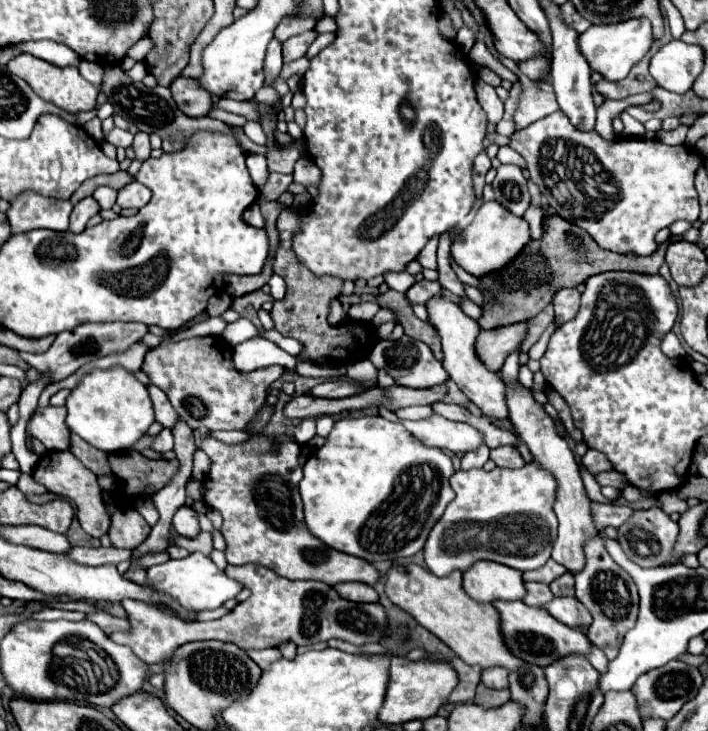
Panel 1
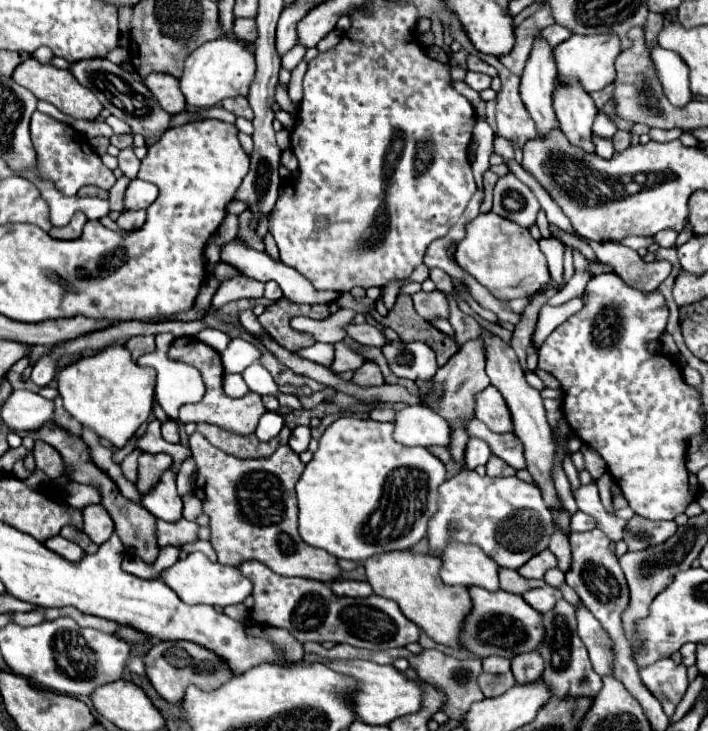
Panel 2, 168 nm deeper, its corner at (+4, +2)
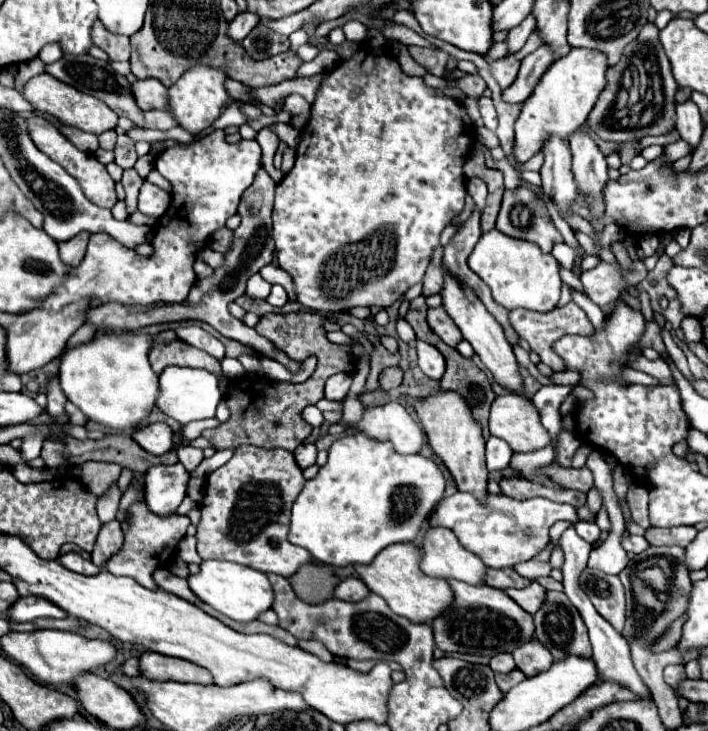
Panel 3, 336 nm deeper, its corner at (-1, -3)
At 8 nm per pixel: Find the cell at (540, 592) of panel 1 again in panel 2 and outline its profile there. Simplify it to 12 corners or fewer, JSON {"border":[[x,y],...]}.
{"border":[[498,569],[500,589],[522,595],[542,587],[544,579],[520,577],[514,569]]}

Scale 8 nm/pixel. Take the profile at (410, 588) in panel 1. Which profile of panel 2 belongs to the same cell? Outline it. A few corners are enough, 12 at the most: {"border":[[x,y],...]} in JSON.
{"border":[[434,555],[364,561],[376,595],[436,643],[460,647],[466,587],[442,583]]}

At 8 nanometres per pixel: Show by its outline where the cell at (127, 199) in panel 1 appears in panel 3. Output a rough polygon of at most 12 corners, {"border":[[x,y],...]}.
{"border":[[145,180],[137,210],[159,218],[169,206],[169,194]]}

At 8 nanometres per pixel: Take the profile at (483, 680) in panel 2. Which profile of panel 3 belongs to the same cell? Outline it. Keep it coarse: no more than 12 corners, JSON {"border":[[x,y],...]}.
{"border":[[521,670],[495,674],[495,682],[505,694],[525,680]]}

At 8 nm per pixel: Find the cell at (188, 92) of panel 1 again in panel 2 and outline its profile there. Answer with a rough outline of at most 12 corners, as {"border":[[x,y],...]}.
{"border":[[150,73],[144,85],[166,113],[186,111],[178,79]]}

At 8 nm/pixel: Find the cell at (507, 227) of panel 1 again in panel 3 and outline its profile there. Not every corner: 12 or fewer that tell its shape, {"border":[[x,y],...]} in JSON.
{"border":[[497,228],[469,268],[507,310],[553,310],[557,260]]}

